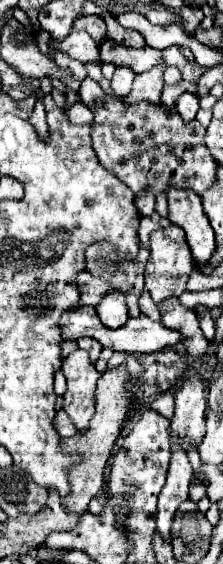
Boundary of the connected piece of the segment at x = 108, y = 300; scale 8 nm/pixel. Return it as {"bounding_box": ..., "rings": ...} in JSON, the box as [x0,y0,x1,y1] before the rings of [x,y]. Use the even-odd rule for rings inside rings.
{"bounding_box":[96,292,130,328],"rings":[[[120,292],[106,294],[102,298],[102,302],[96,306],[96,312],[98,312],[102,324],[108,326],[108,328],[120,328],[130,318],[124,296],[120,296]]]}

